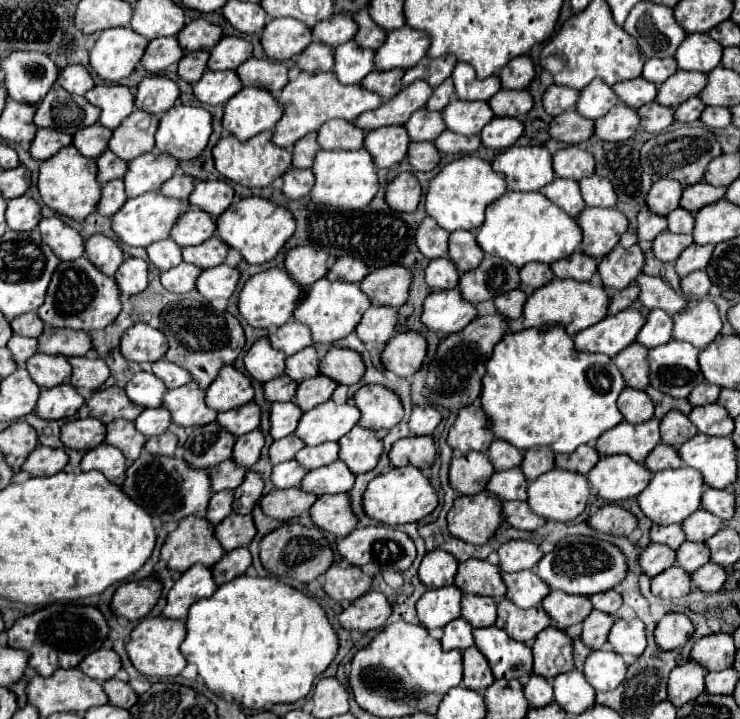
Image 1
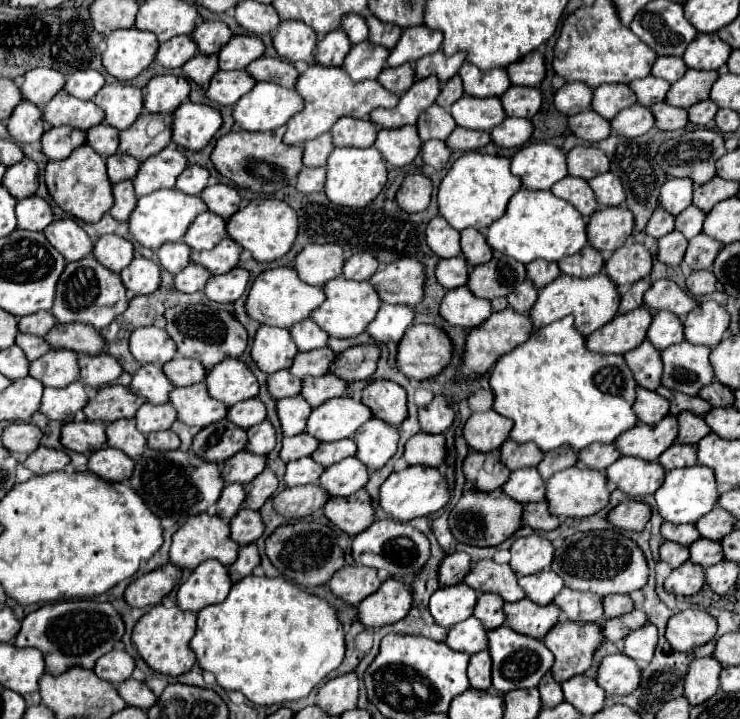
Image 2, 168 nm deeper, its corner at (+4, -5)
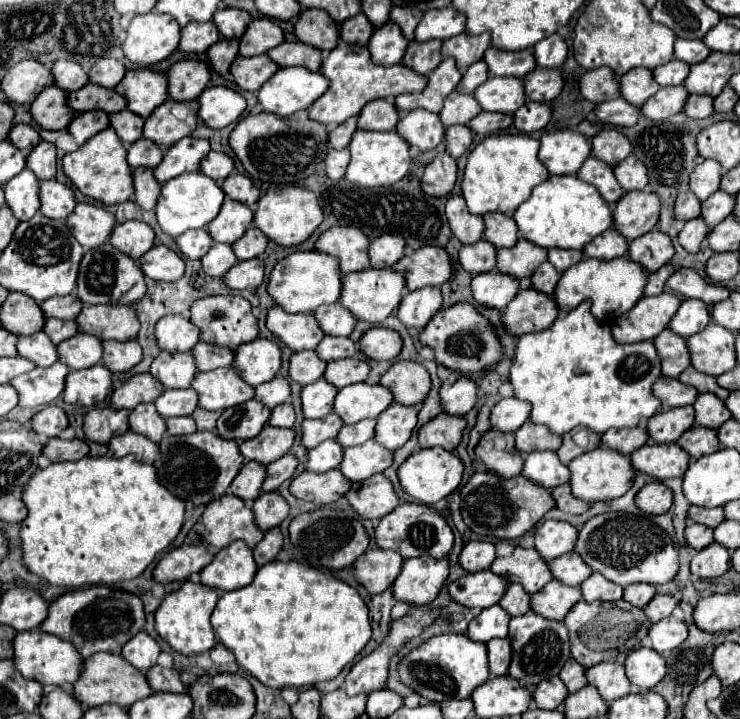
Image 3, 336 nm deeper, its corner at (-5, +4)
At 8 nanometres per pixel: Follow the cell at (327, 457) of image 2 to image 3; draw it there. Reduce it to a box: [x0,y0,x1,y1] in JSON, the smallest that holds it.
[337,420,375,448]

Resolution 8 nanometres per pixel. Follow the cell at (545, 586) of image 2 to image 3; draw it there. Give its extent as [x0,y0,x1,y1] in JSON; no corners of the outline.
[547,552,593,586]

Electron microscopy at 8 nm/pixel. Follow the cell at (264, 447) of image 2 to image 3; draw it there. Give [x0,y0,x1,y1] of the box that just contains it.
[269,402,295,428]

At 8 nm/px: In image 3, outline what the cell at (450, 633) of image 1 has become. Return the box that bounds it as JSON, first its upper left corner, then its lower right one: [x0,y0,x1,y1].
[467,606,511,642]

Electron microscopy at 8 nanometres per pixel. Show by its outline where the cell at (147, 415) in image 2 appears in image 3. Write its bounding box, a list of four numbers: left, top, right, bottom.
[157,388,199,418]

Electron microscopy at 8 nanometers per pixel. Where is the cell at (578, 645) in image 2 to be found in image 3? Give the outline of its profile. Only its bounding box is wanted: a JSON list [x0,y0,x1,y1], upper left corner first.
[565,598,647,668]

